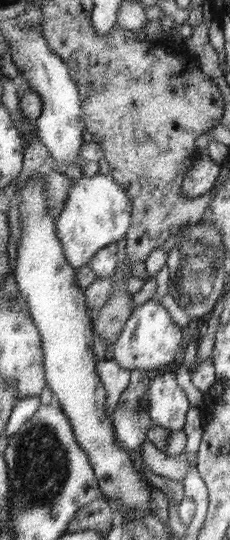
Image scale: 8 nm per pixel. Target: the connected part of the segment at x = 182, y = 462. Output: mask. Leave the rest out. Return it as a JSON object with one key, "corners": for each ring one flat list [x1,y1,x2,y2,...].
{"corners":[[147,440,139,450,145,467,148,467,152,473,163,475,171,480,184,480,184,476,190,470,190,466,197,466,196,455,190,457,186,451,182,451,182,453,172,457,172,455,166,455,166,453]]}

